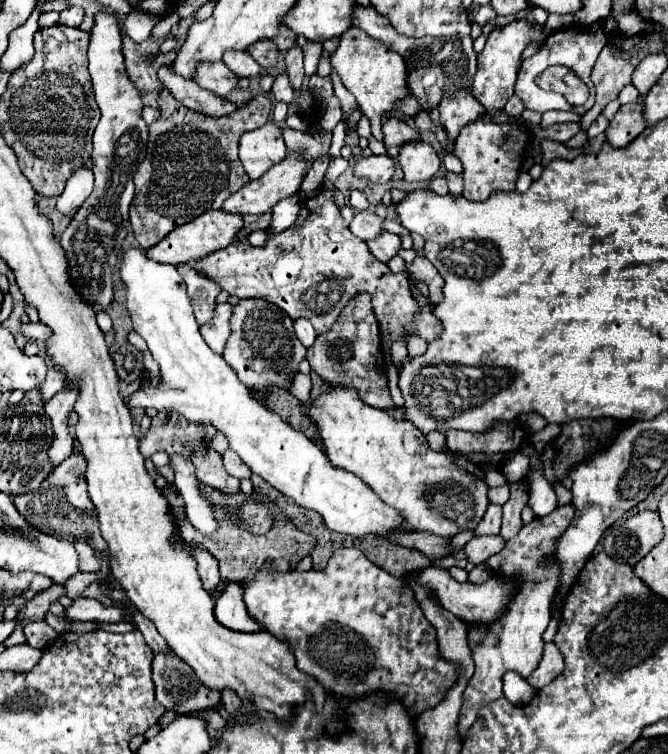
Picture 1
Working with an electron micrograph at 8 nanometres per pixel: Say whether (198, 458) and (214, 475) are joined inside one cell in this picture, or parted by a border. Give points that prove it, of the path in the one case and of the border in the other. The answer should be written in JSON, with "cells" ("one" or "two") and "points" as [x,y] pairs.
{"cells":"one","points":[[206,469]]}

